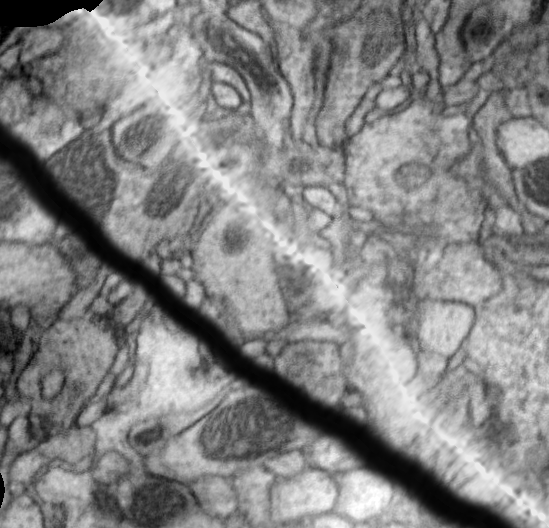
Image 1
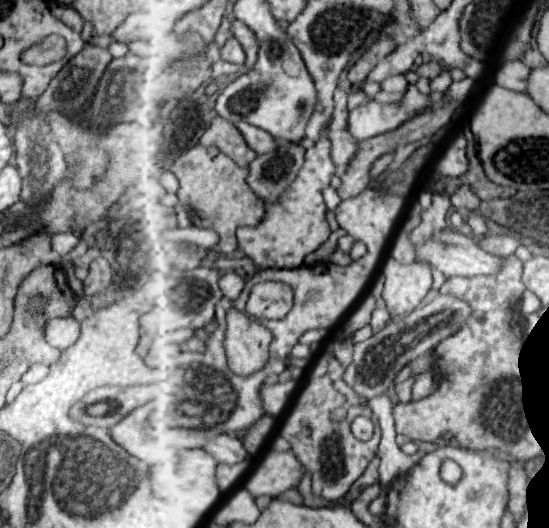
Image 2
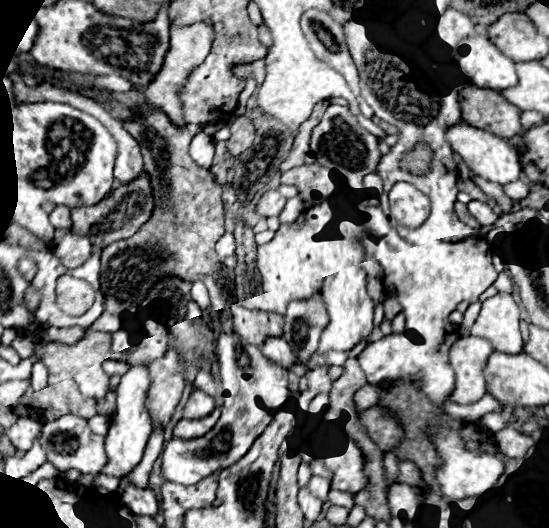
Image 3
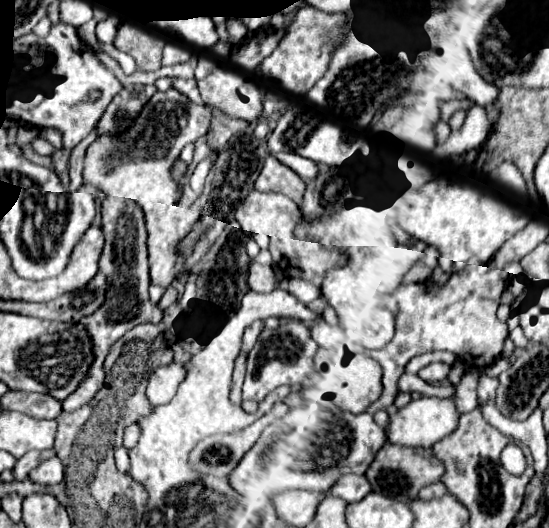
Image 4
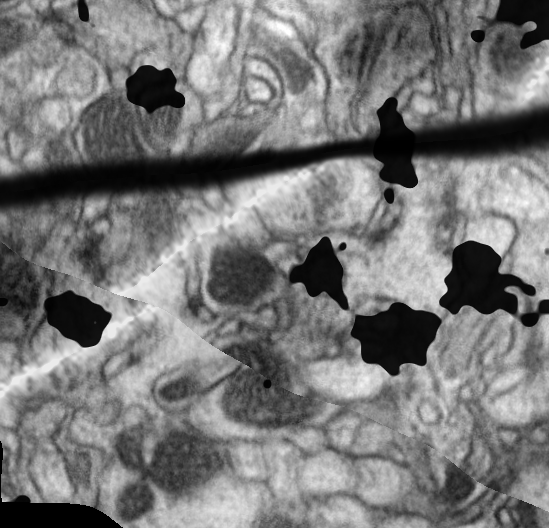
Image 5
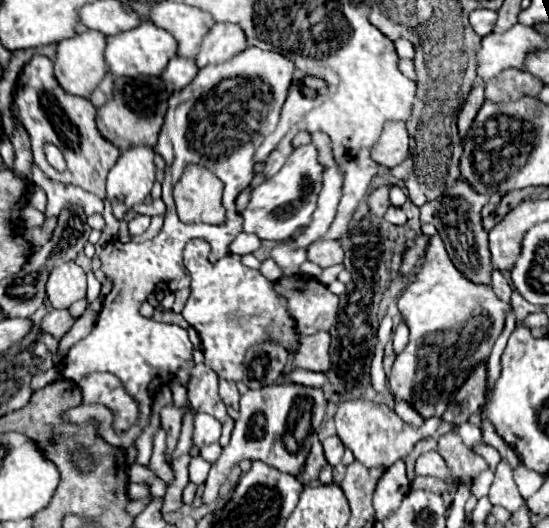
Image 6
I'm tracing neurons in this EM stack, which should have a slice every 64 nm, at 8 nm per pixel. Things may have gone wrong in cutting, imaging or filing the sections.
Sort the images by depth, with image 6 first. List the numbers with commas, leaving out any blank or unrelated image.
6, 4, 2, 3, 5, 1

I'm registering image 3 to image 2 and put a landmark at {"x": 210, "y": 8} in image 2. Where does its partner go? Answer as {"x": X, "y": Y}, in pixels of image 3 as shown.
{"x": 156, "y": 432}

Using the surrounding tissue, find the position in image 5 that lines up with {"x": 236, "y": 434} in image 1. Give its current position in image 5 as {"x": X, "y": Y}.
{"x": 258, "y": 399}

